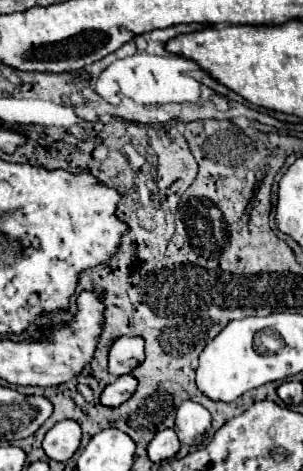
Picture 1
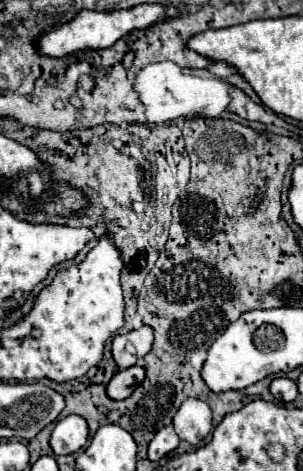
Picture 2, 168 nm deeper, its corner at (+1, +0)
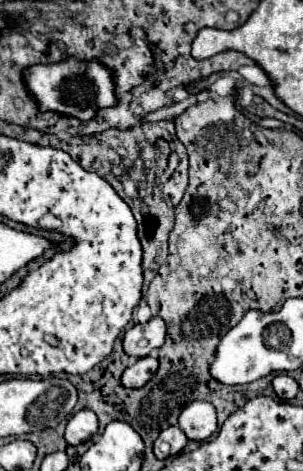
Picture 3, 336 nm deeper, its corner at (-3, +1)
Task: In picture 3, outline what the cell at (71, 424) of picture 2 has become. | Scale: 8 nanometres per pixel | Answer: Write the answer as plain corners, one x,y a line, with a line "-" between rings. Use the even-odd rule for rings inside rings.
82,409
78,413
74,413
70,417
70,421
66,423
66,431
64,431
64,439
68,445
80,445
88,439
92,439
98,431
98,419
94,415
94,411
90,409

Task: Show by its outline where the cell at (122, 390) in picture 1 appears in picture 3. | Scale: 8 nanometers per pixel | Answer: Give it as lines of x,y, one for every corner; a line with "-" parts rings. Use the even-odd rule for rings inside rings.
142,357
136,359
124,373
122,373
122,385
124,387
144,387
150,377
154,375
154,369
158,369
158,359
154,357

